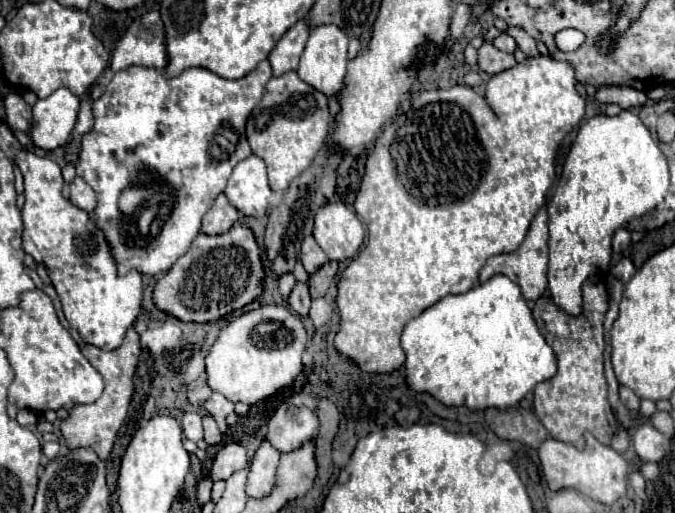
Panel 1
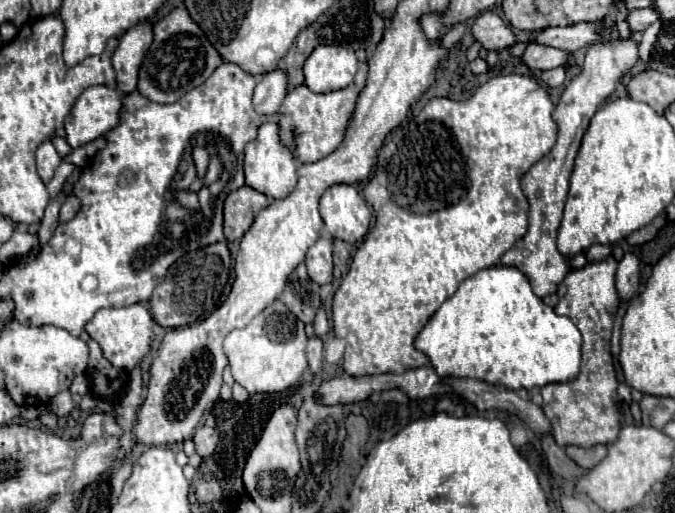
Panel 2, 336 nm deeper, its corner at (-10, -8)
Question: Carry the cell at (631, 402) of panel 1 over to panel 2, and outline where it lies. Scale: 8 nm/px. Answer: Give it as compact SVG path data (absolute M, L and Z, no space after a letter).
M628 252L624 254L624 258L618 262L618 270L616 270L616 290L620 294L622 300L630 300L636 290L638 290L638 282L640 282L640 272L638 272L638 256Z

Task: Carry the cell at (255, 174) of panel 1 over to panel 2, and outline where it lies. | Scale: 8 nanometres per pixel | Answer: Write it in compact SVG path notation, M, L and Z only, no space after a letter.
M264 122L258 128L258 136L246 144L244 150L244 172L246 172L246 184L254 190L270 196L270 198L284 198L288 196L296 186L296 168L298 160L294 154L294 144L284 144L280 138L280 124L278 122Z

